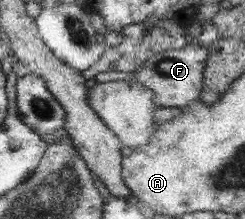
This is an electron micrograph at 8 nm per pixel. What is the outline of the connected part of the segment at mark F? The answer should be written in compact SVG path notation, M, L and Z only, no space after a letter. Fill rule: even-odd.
M208 45L184 46L181 49L168 49L150 57L142 67L138 68L134 80L144 88L154 92L154 103L159 108L183 108L186 104L199 99L204 85L204 71L210 59Z

